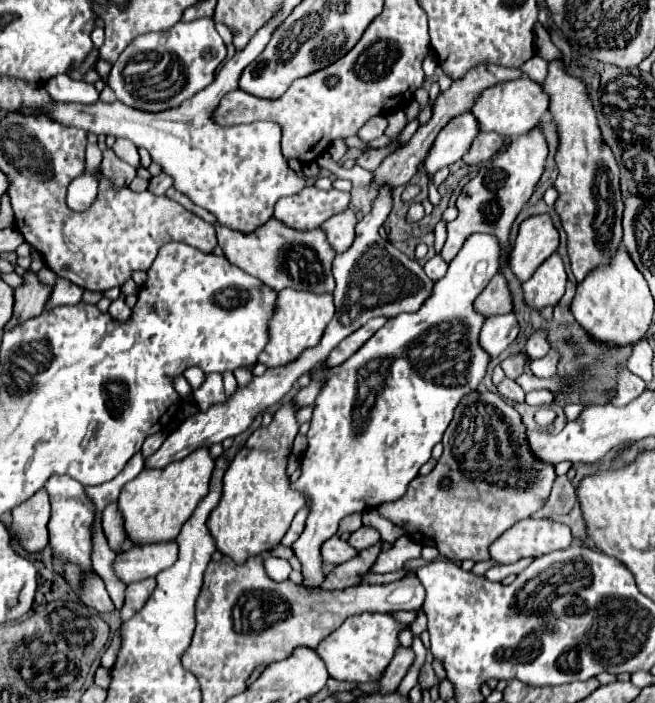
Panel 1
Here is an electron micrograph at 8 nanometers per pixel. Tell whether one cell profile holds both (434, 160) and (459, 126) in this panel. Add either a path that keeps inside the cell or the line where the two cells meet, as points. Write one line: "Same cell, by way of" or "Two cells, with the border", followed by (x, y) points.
Same cell, by way of (446, 142)

